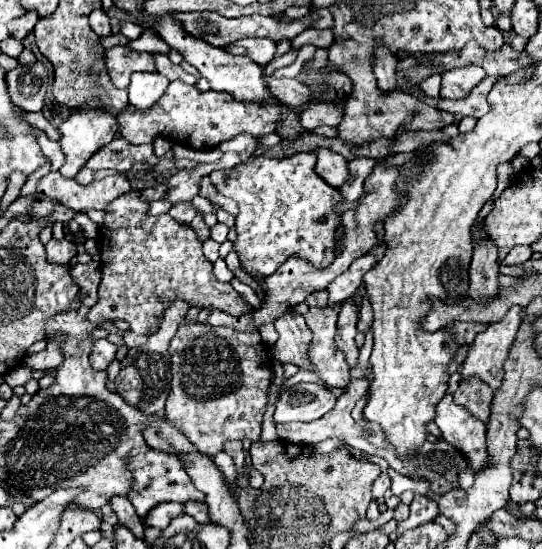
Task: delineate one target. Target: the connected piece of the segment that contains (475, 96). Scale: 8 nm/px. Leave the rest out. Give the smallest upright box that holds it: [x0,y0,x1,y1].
[438,79,500,119]

